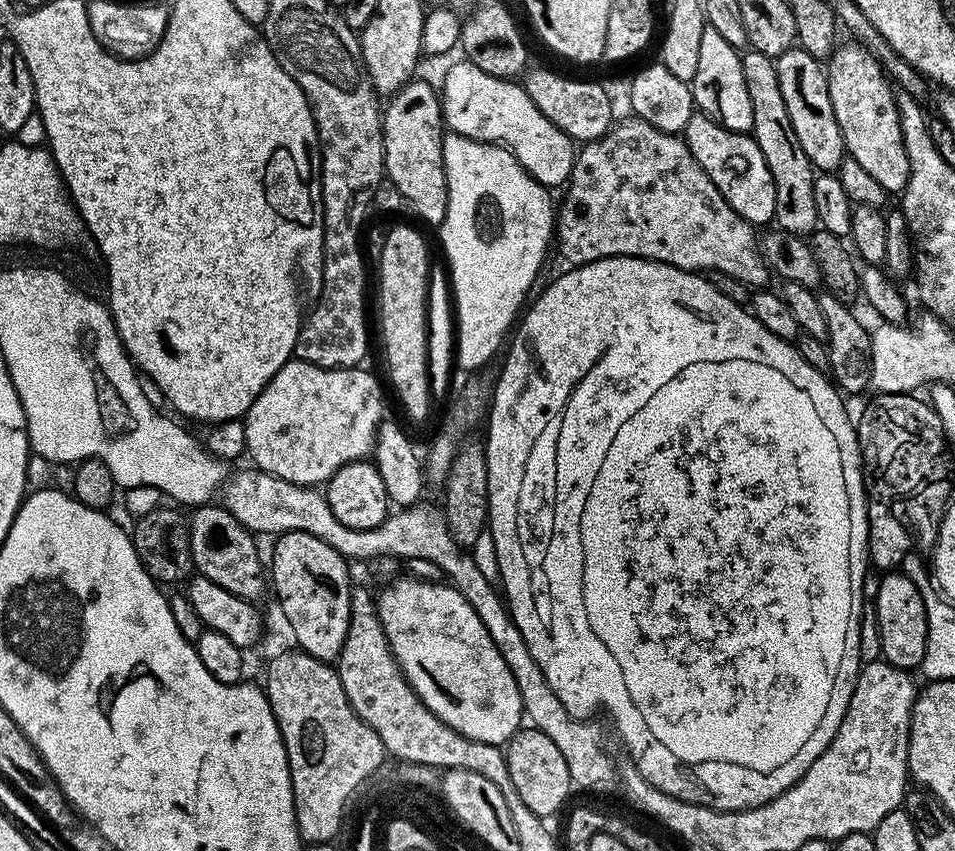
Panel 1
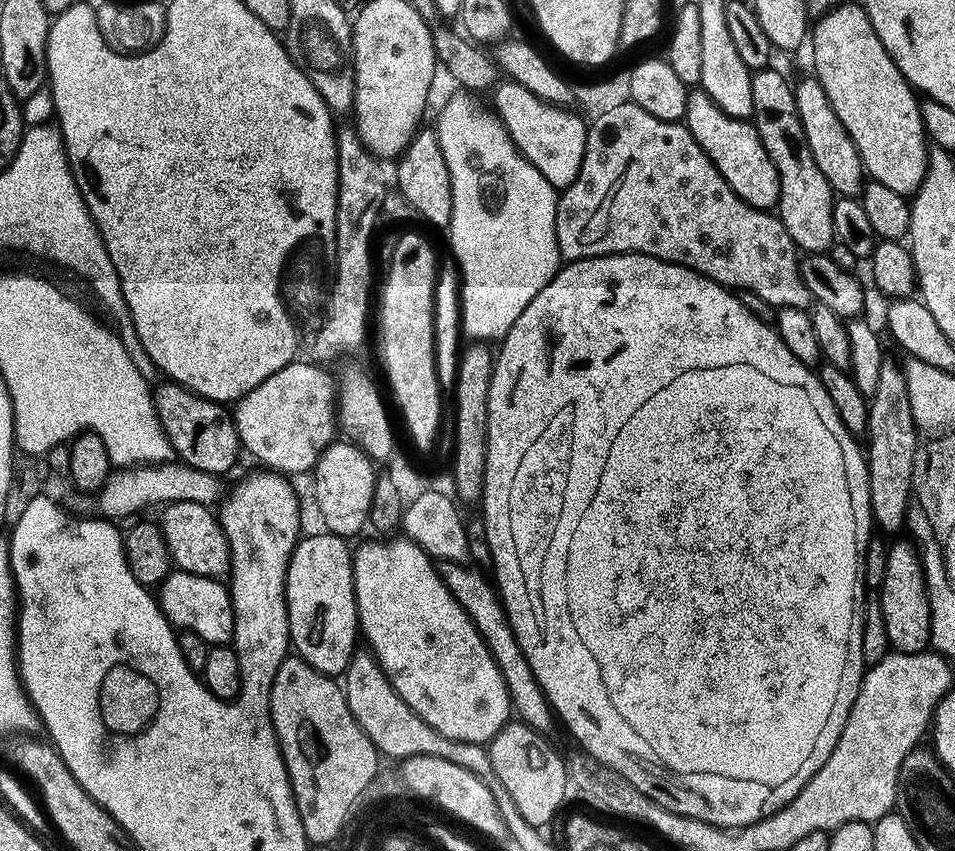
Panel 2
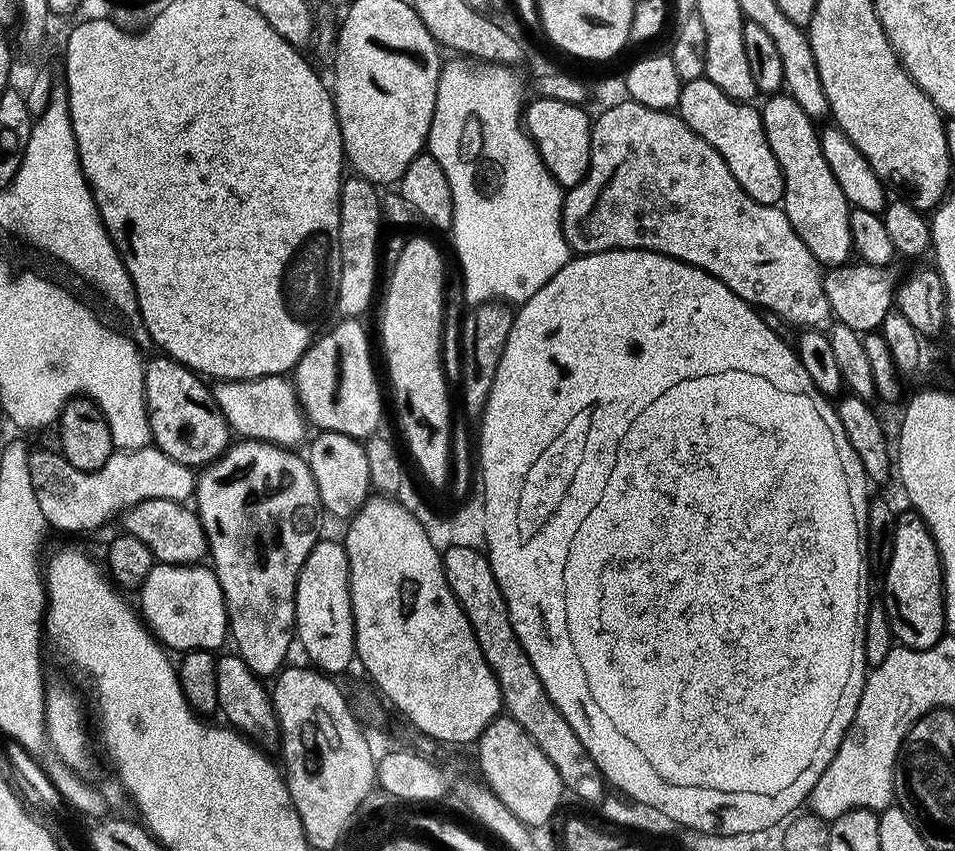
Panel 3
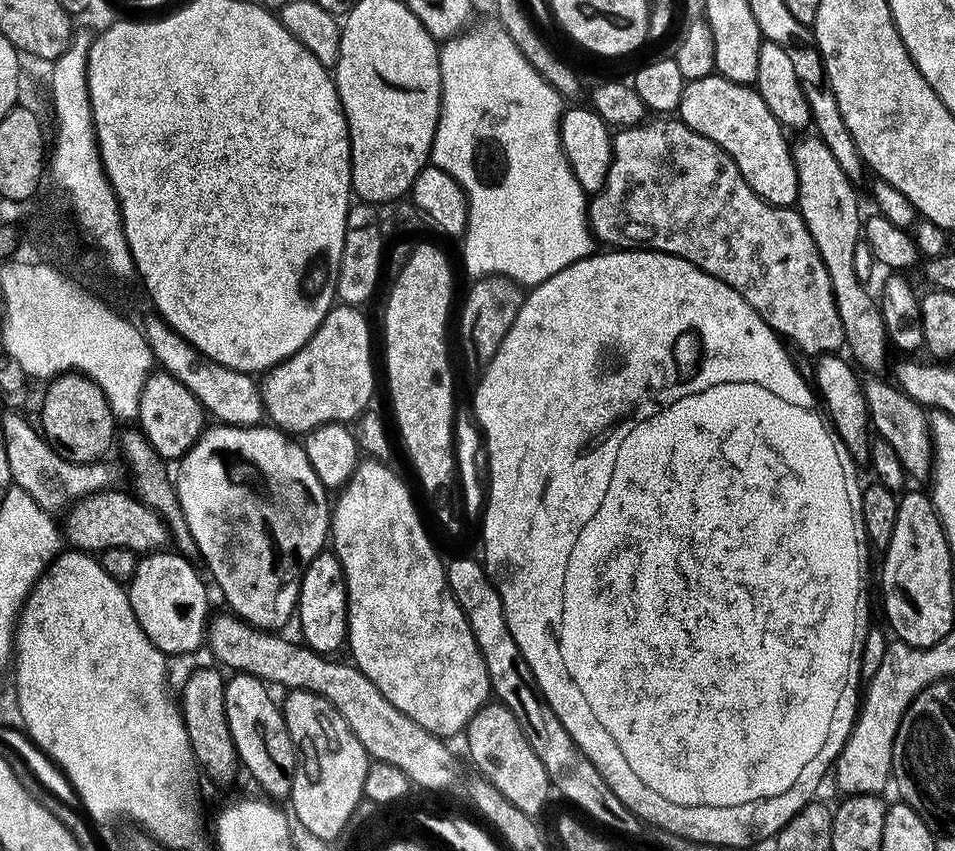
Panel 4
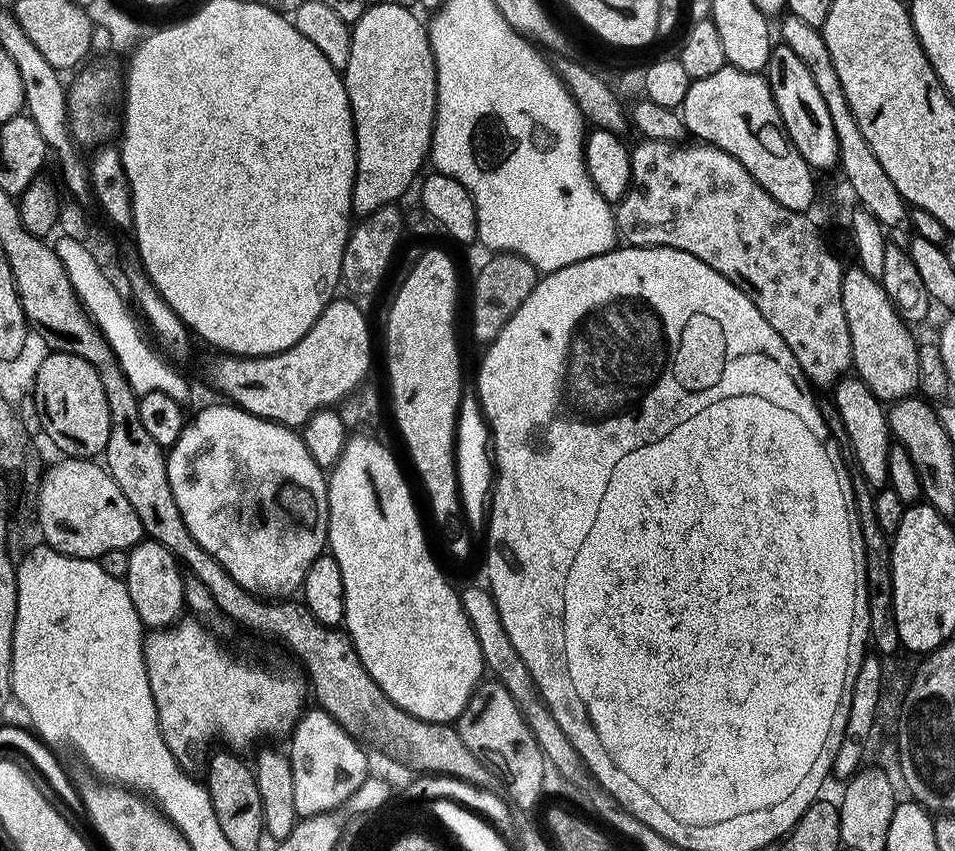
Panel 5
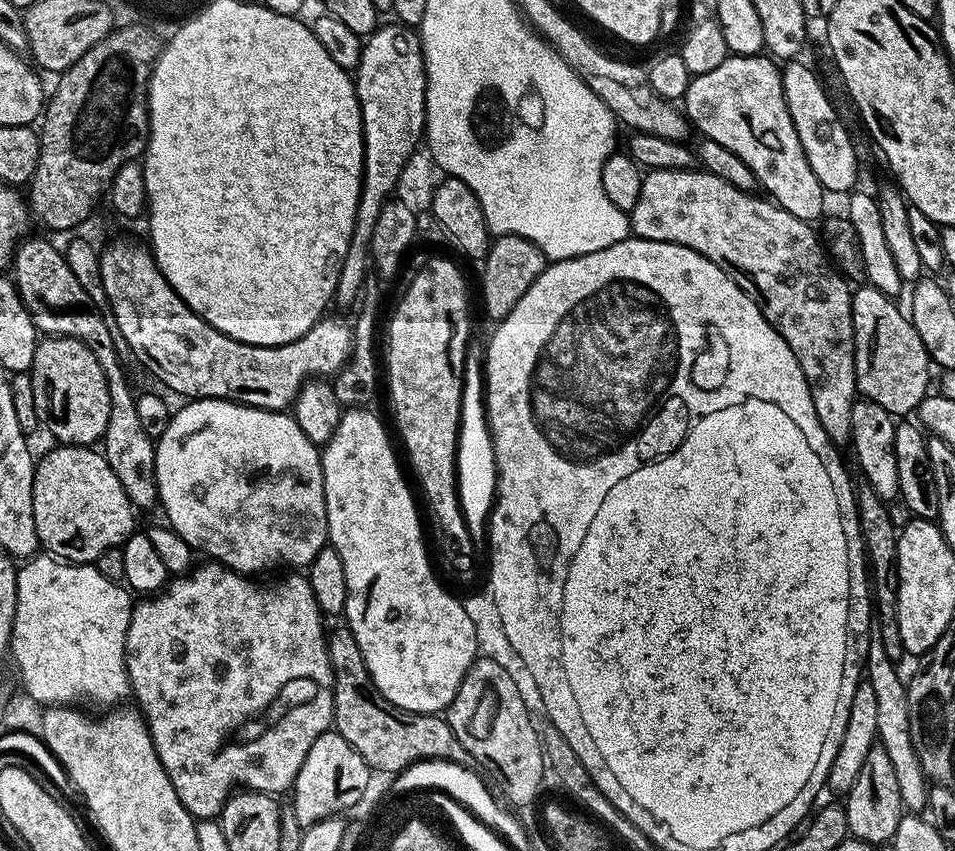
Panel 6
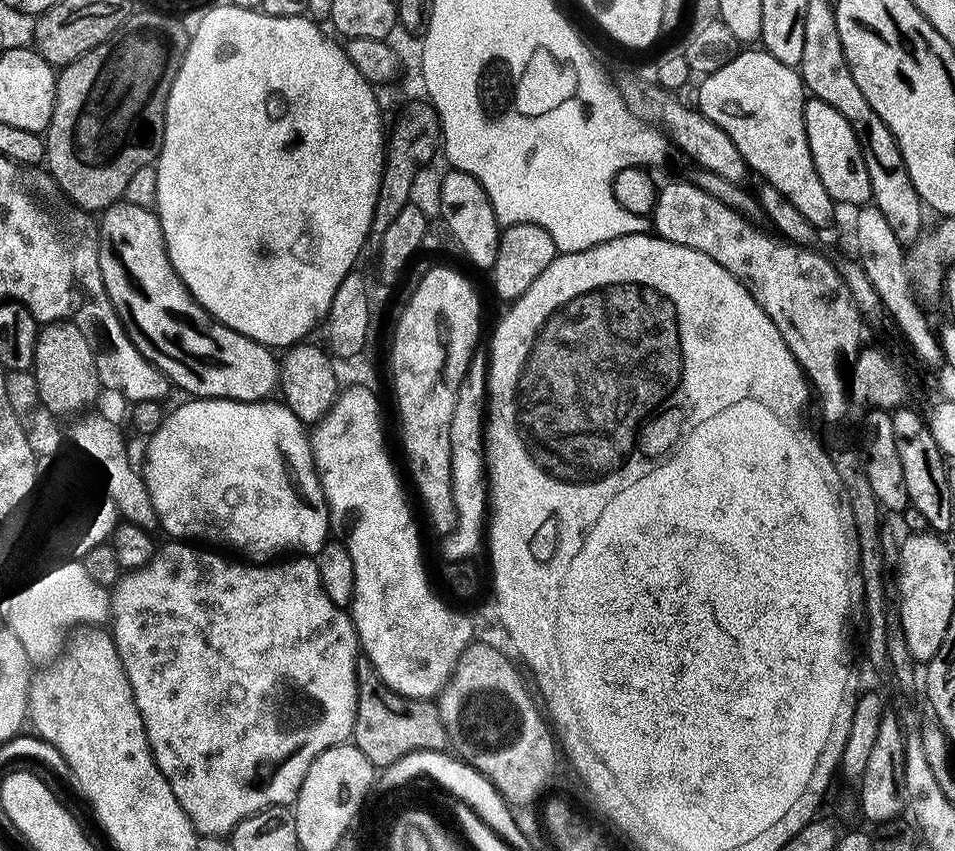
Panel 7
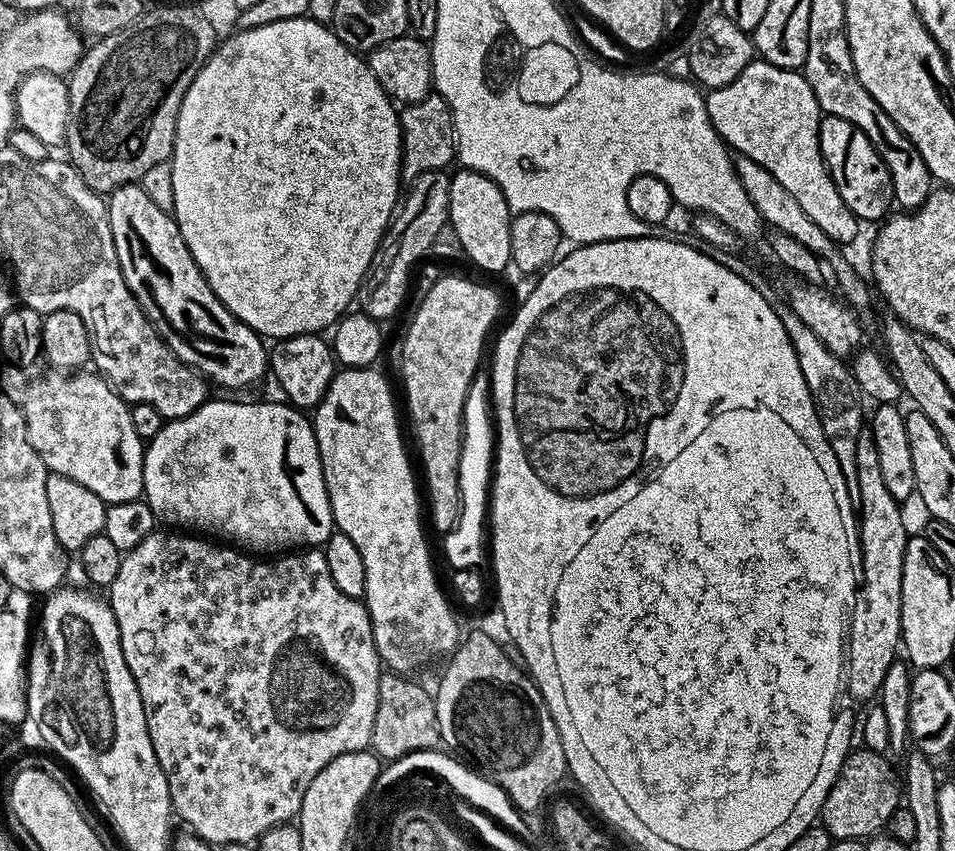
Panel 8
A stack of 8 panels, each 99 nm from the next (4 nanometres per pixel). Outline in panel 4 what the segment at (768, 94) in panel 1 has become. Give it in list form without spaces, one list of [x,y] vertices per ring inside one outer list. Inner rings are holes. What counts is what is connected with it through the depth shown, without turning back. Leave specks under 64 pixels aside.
[[[804,136],[797,144],[795,141],[791,149],[794,170],[798,174],[795,207],[806,222],[806,230],[810,230],[810,238],[814,238],[818,246],[818,254],[822,254],[822,262],[826,262],[838,306],[838,318],[842,318],[847,351],[852,351],[851,359],[861,369],[864,367],[865,373],[883,373],[890,353],[886,326],[877,297],[864,289],[867,288],[865,281],[857,278],[854,270],[854,246],[862,242],[862,215],[856,192],[852,189],[853,181],[842,170],[842,166],[838,166],[834,154],[830,154],[830,146],[826,146],[819,136]]]

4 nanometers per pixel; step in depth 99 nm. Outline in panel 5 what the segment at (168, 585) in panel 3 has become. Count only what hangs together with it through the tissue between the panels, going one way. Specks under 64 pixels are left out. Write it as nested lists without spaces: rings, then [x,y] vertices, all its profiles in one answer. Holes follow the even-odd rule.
[[[147,538],[127,549],[129,566],[123,578],[128,587],[130,602],[134,602],[134,610],[140,616],[145,629],[170,628],[181,619],[185,611],[183,598],[183,571],[176,555],[166,546]]]

